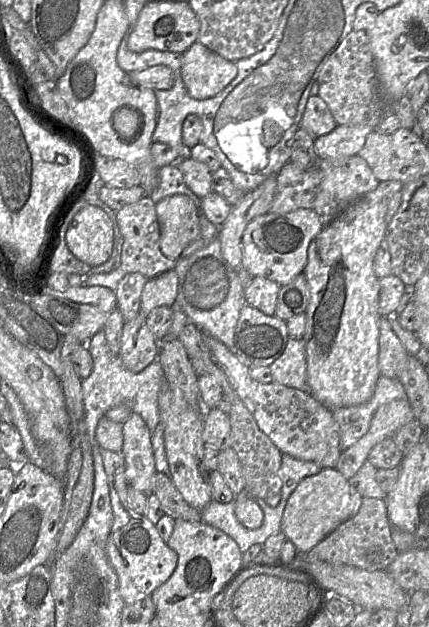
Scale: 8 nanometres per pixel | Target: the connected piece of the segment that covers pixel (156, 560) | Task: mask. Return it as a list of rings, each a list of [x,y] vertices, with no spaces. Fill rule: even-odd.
[[[100,449],[104,469],[107,475],[110,502],[113,512],[113,525],[106,544],[108,560],[117,574],[119,594],[125,604],[133,604],[137,599],[150,596],[165,583],[174,572],[178,555],[168,547],[156,526],[146,516],[134,513],[127,504],[128,483],[125,476],[125,458],[123,453]]]

